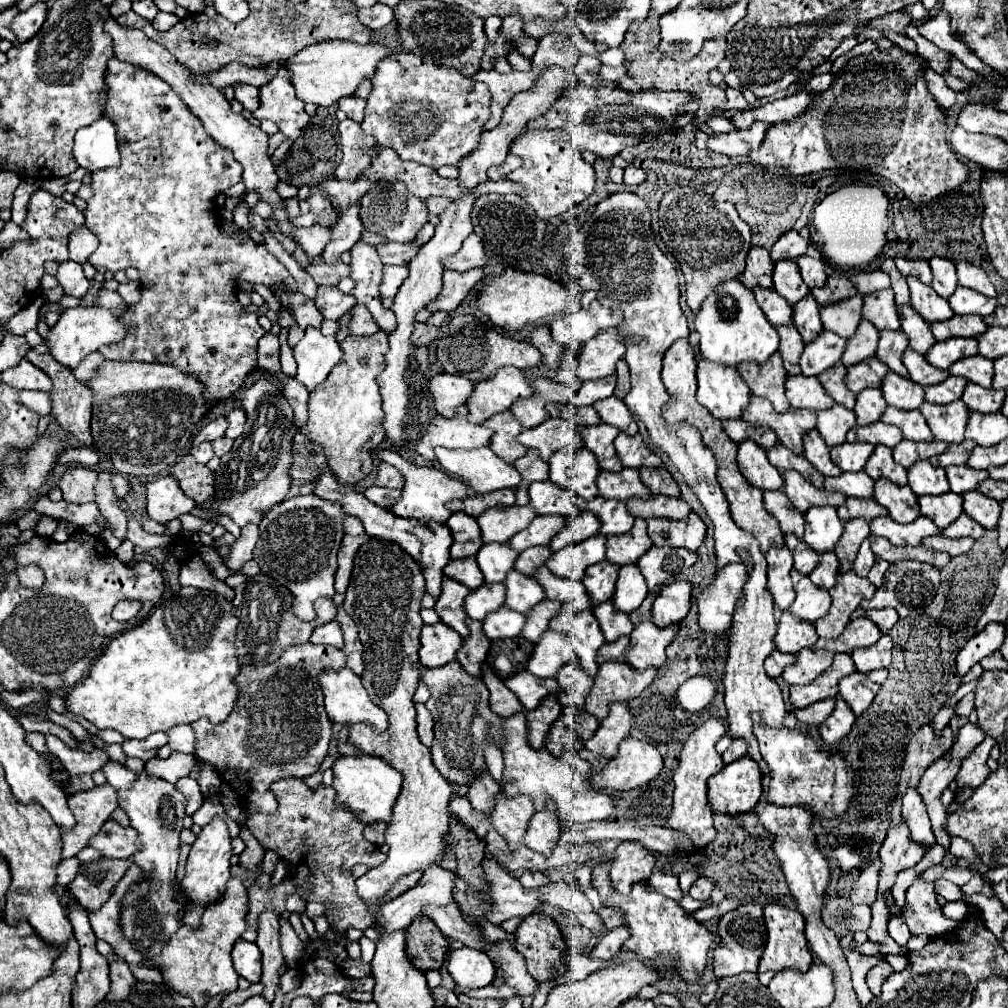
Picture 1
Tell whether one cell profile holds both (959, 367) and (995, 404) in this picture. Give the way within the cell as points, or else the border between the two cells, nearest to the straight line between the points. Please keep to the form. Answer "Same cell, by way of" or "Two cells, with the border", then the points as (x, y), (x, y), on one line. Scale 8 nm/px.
Two cells, with the border (968, 382), (976, 383), (978, 386), (984, 387), (985, 389), (992, 388)

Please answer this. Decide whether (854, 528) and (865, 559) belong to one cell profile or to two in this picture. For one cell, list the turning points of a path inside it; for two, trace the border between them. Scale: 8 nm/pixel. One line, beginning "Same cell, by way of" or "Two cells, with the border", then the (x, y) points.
Two cells, with the border (852, 570), (853, 563), (857, 558), (861, 545), (864, 543), (865, 539), (869, 538)

